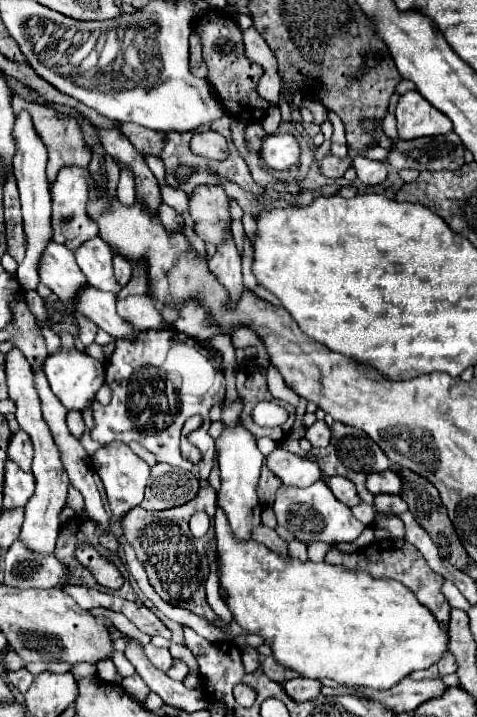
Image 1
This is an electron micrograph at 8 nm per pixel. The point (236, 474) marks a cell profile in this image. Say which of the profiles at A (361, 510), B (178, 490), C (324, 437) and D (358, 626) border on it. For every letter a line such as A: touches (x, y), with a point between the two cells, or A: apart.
A: apart
B: apart
C: apart
D: touches (231, 527)

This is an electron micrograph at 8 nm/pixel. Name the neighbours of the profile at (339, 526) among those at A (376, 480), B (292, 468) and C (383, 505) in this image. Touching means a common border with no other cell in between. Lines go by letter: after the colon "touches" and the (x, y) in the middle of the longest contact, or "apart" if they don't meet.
A: apart
B: touches (302, 487)
C: apart

